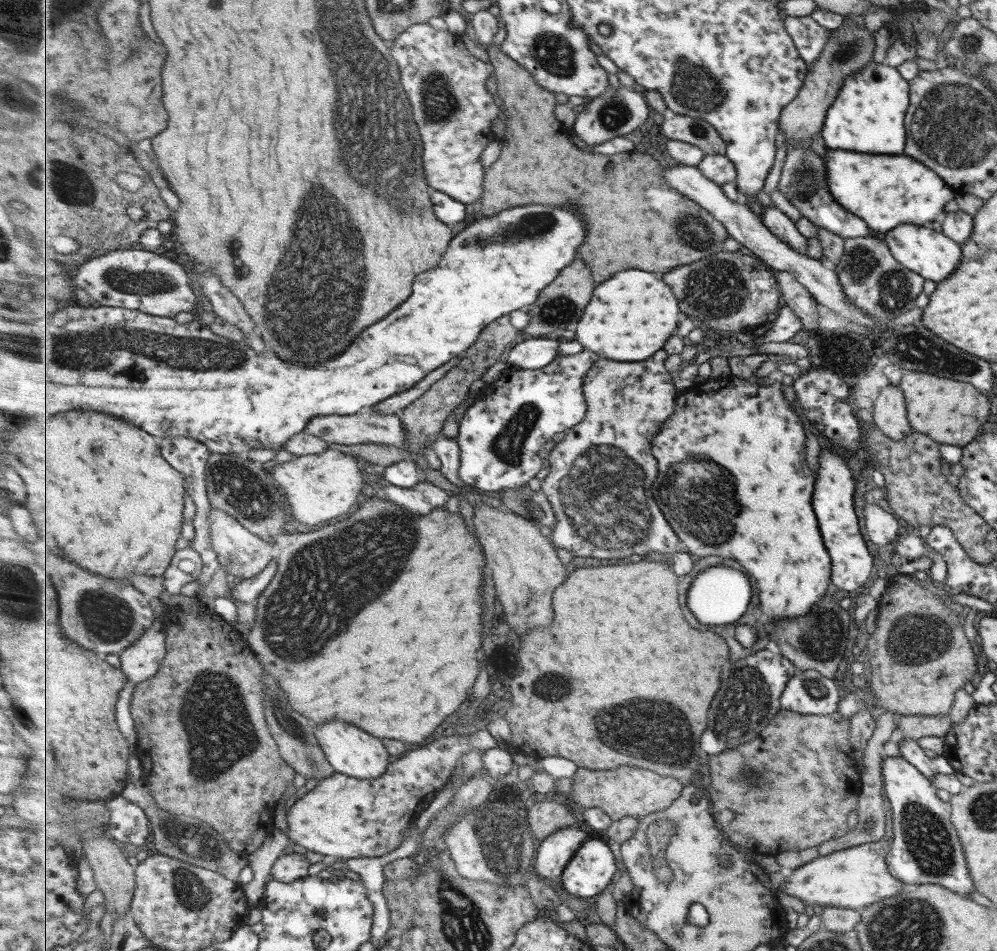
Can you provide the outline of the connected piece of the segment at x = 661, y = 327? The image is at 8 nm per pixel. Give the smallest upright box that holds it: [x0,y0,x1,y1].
[578,270,680,362]

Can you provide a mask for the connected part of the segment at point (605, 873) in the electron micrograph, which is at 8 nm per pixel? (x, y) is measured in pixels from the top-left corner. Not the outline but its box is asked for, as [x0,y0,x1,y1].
[563,839,621,898]

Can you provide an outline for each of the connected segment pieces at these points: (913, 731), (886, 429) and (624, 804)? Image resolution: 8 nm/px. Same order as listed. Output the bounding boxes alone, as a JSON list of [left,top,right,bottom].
[[891,716,951,743],[872,384,913,440],[567,766,689,821]]

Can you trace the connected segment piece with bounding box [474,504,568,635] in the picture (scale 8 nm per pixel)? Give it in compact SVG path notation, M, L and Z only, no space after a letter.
M480 504L474 506L476 536L486 548L488 562L496 572L496 584L500 590L500 600L506 606L508 622L518 634L528 635L532 626L548 626L554 622L554 592L568 578L568 568L558 556L549 532L542 529L532 519L524 517L508 508Z

